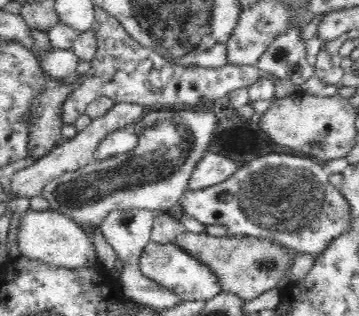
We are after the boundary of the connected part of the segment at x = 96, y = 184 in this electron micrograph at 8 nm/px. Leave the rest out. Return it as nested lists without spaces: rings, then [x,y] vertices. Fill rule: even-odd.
[[[198,106],[189,109],[147,110],[142,119],[131,126],[136,132],[138,145],[128,153],[131,160],[114,161],[114,156],[102,161],[92,160],[86,167],[76,171],[66,172],[48,182],[41,196],[50,203],[50,210],[70,217],[77,225],[100,228],[105,218],[114,211],[129,211],[146,209],[157,214],[172,208],[180,196],[187,191],[187,185],[196,164],[206,153],[206,147],[216,129],[217,119],[210,109],[199,109]]]

